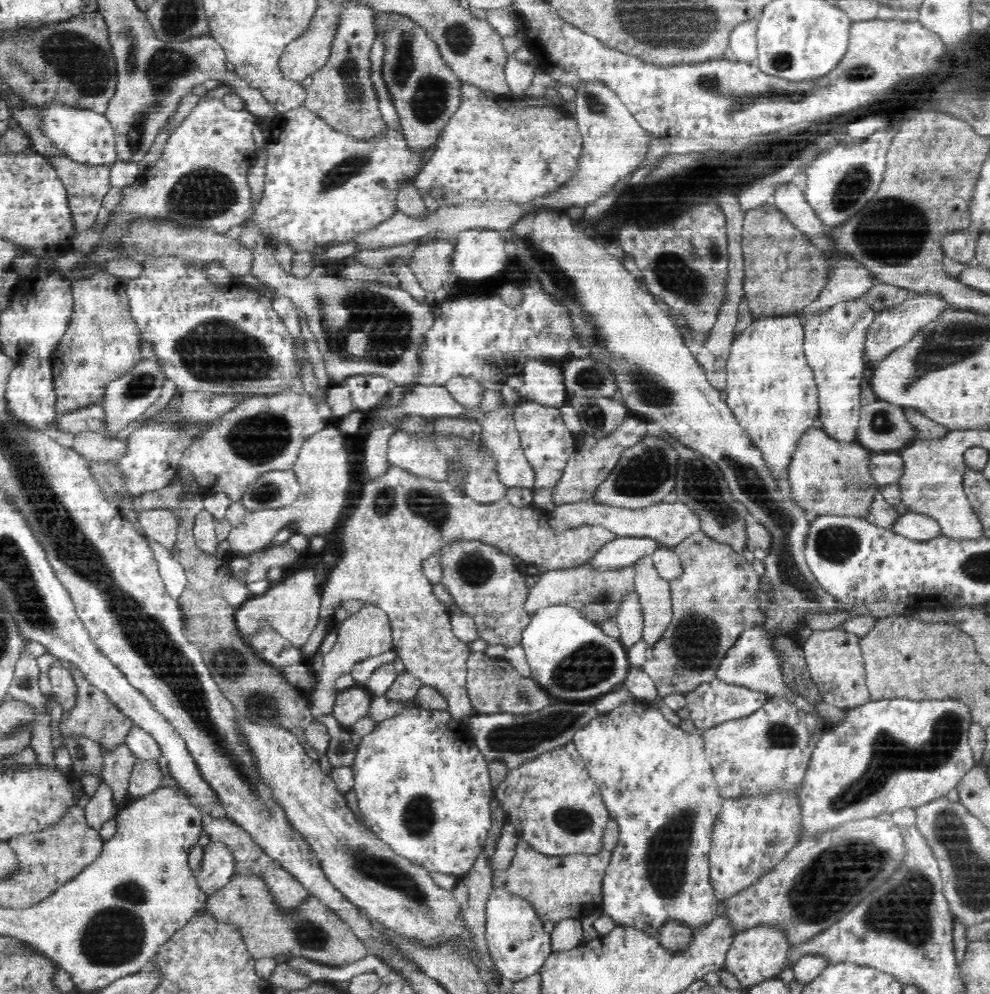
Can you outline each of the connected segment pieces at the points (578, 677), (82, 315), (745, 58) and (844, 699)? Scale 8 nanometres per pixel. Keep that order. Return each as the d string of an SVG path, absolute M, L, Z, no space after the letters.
M568 606L538 610L522 631L521 645L538 686L555 700L593 701L624 684L631 665L626 649L601 627Z
M94 274L87 279L73 281L73 315L50 354L56 393L54 414L64 416L100 403L107 396L107 386L133 371L142 360L143 332L131 311L128 281L128 278L110 274Z
M750 20L748 24L740 24L730 36L728 61L754 64L758 61L757 22Z
M841 627L813 631L805 644L807 664L817 695L828 704L848 711L868 704L871 696L865 681L865 658L861 637Z

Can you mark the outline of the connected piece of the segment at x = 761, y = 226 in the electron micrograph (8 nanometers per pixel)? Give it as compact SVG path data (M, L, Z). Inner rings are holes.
M771 202L744 215L741 247L742 291L748 300L752 320L800 315L820 296L827 278L822 253Z

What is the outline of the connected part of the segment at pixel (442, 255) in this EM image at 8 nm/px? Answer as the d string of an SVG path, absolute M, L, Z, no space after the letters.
M437 236L418 244L408 256L410 269L425 292L432 292L446 282L448 256L454 244L448 238Z

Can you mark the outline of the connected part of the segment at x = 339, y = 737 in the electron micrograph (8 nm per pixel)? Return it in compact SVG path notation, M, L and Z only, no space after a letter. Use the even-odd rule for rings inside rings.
M332 713L313 716L313 722L323 724L330 733L330 748L326 756L331 766L333 768L350 767L357 752L357 746L350 738L351 732L338 725Z

